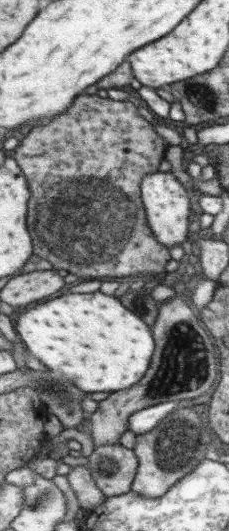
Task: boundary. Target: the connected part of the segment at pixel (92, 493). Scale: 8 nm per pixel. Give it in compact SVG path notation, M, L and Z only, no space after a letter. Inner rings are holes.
M78 465L71 467L65 475L74 497L78 500L80 509L92 509L98 507L106 499L105 495L96 487L89 474L88 466Z

